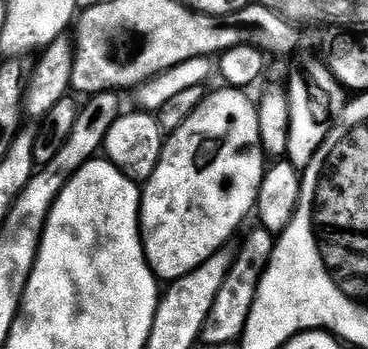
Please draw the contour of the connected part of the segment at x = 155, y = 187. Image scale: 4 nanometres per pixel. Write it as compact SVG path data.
M222 87L223 89L219 89L214 93L214 91L208 92L207 97L203 102L200 103L198 107L193 111L193 115L189 115L189 119L185 119L185 123L181 123L181 127L177 127L177 131L173 131L163 142L163 150L161 151L161 159L157 163L157 167L153 171L153 175L149 178L148 181L142 186L141 189L141 204L139 206L139 228L141 230L141 236L143 239L143 250L145 251L145 255L147 256L147 263L151 266L151 270L155 272L156 278L160 282L170 283L172 281L176 281L179 277L184 277L185 275L189 275L196 269L197 267L201 267L201 263L205 263L212 255L218 253L220 249L224 248L228 244L227 240L230 239L231 236L234 235L235 232L239 229L239 224L242 223L243 220L246 219L247 216L252 216L253 210L256 208L257 202L259 200L259 188L261 187L261 183L263 182L263 175L265 172L265 164L263 165L263 159L265 160L265 152L262 143L262 135L259 129L259 110L257 108L256 102L253 100L250 101L246 96L248 95L244 90L236 89L234 87Z

